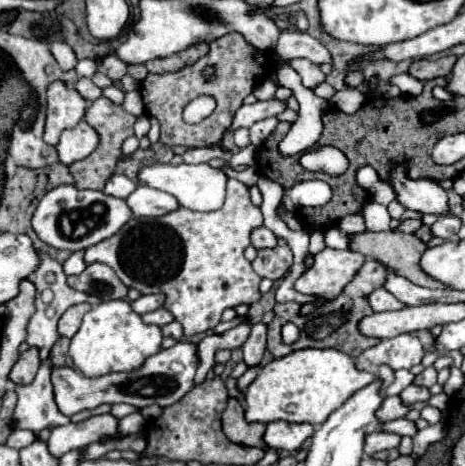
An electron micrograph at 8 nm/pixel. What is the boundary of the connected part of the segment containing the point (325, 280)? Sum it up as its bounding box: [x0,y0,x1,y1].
[295,247,365,301]

